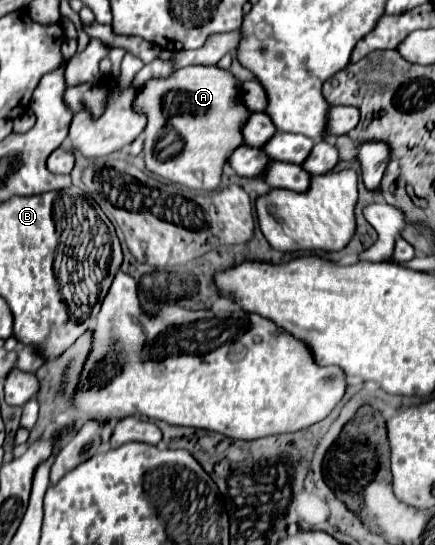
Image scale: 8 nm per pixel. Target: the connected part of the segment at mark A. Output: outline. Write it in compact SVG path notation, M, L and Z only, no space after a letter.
M187 66L169 78L149 80L139 88L139 108L147 114L145 164L147 170L181 186L199 192L221 188L223 166L231 152L245 144L243 124L251 112L241 102L241 82L219 66Z

